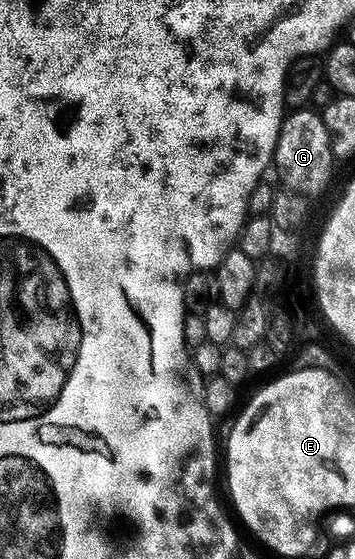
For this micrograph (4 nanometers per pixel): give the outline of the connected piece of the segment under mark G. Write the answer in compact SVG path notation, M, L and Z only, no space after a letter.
M290 109L286 113L285 118L281 121L281 131L272 160L275 170L277 166L278 176L285 181L282 183L302 196L323 193L333 178L333 165L335 165L327 128L323 128L320 113L316 109L308 109Z

